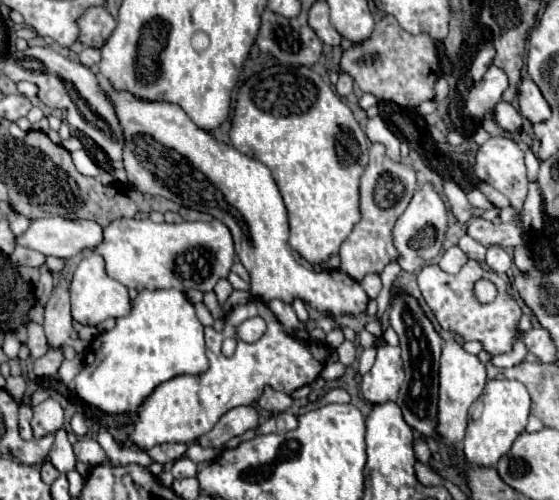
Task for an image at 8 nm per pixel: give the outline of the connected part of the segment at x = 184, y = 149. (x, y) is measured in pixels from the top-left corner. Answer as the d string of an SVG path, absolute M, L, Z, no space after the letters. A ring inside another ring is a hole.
M108 89L108 95L114 101L126 137L124 167L128 185L140 193L160 195L178 205L210 213L226 223L234 237L236 255L250 273L252 297L262 301L280 299L284 303L300 299L330 317L366 311L368 295L360 283L338 269L314 271L294 259L288 245L286 207L266 165L230 145L218 143L210 133L196 127L178 105L142 101L114 89Z

